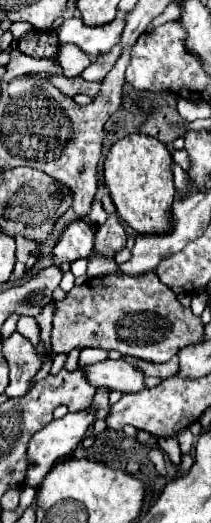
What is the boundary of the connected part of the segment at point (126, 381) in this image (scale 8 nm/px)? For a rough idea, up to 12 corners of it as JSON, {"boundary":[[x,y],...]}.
{"boundary":[[126,360],[80,366],[88,384],[140,392],[144,374]]}

